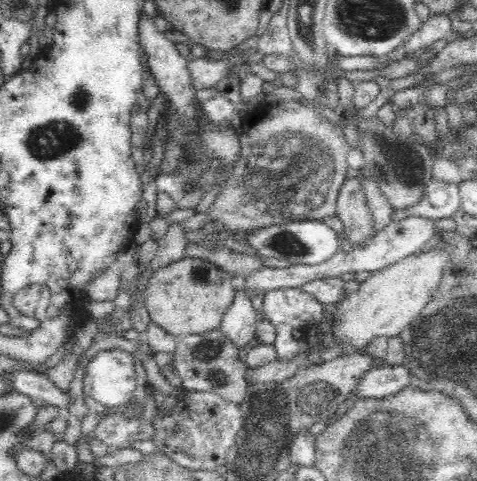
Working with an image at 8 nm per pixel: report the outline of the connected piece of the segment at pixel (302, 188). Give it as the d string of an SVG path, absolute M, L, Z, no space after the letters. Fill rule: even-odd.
M300 101L261 103L254 110L244 112L238 129L239 159L228 182L205 212L206 218L214 223L217 232L227 232L227 235L239 239L268 225L320 221L334 215L336 199L349 168L346 163L349 144L341 127L341 123L330 123L322 112L314 111Z

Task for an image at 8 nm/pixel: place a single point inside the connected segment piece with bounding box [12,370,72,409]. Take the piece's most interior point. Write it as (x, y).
(30, 383)

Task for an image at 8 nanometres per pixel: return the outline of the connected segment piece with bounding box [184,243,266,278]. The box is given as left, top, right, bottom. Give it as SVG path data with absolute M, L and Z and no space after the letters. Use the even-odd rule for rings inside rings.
M190 243L184 249L184 256L208 260L220 267L224 272L227 272L231 277L241 276L242 278L248 278L252 272L266 267L266 264L258 257L246 253L226 248L204 249L204 247Z

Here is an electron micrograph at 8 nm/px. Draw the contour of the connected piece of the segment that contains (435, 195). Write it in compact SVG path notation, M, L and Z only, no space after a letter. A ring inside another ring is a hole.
M432 178L426 184L424 196L420 198L420 202L410 206L410 208L393 210L391 220L396 222L396 220L402 220L402 218L408 218L409 216L419 216L435 221L452 217L460 209L460 199L458 184Z

